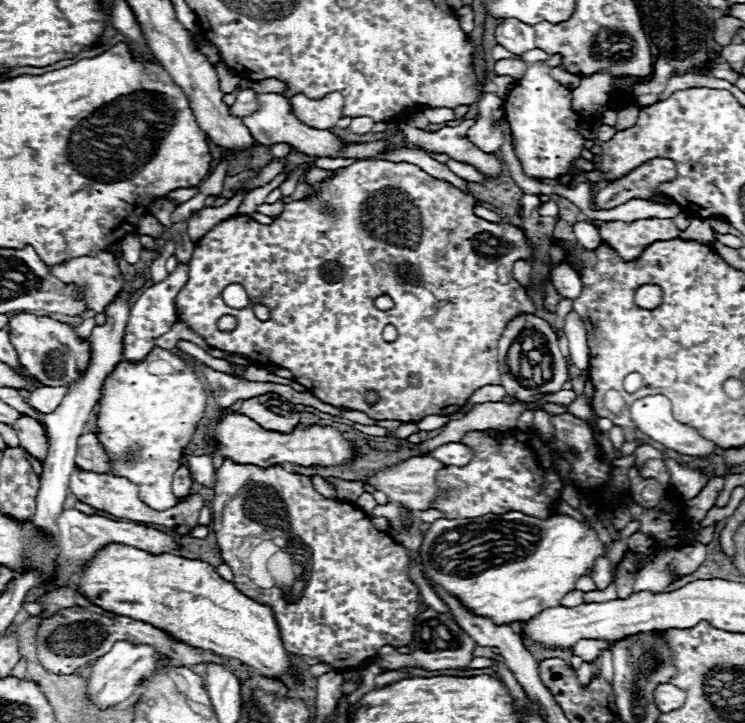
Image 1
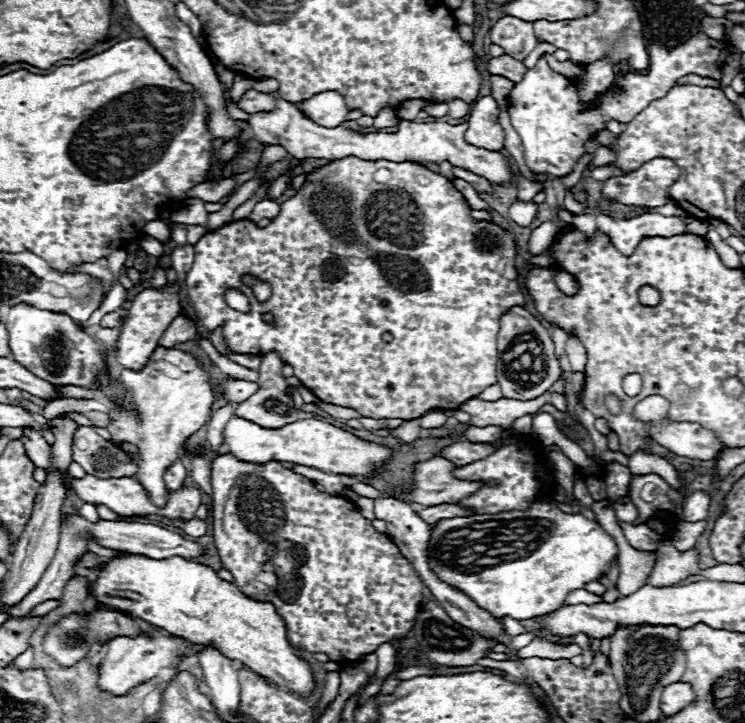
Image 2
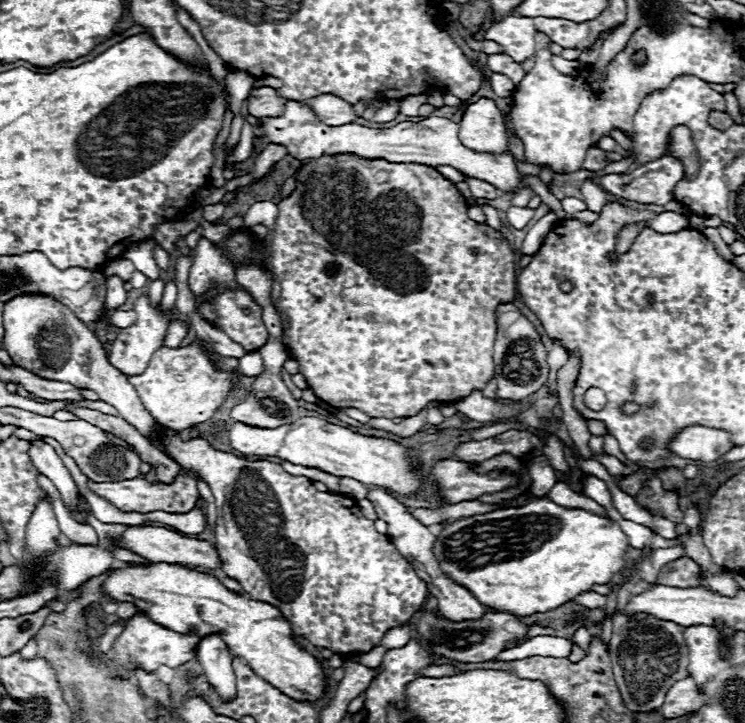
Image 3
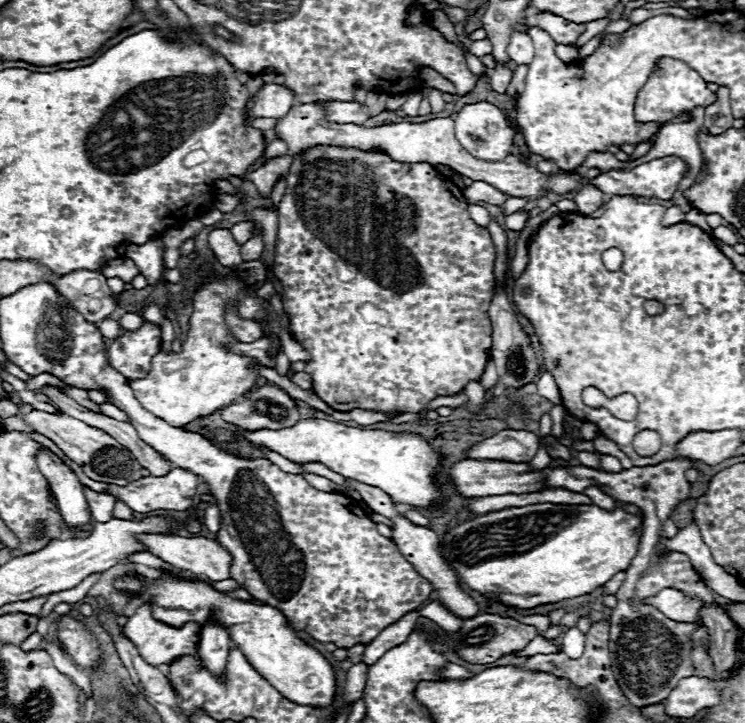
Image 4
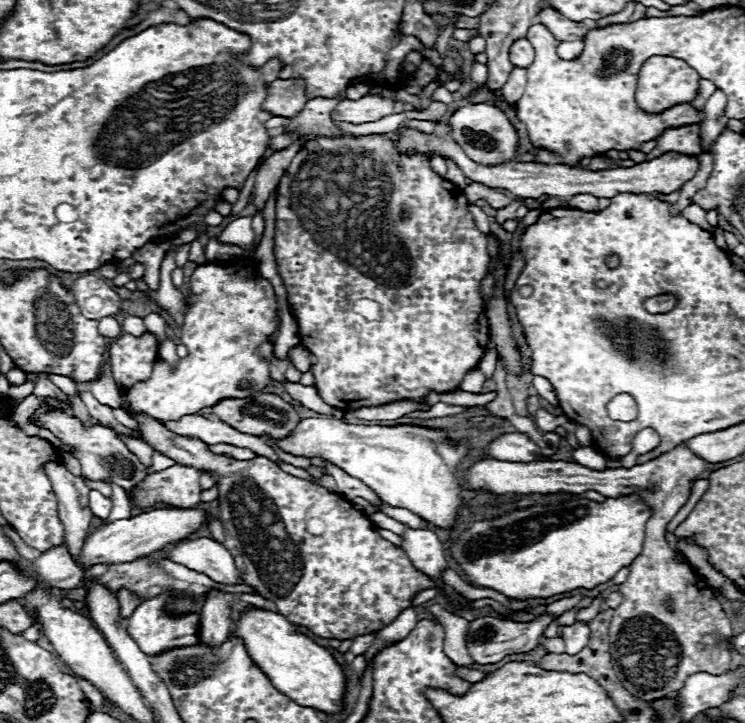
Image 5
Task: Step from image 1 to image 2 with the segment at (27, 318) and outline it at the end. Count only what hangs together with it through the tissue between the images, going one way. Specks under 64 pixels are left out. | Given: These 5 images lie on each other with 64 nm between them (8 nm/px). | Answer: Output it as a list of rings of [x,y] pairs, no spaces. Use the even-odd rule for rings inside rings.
[[[12,306],[6,316],[8,344],[16,362],[38,378],[56,386],[92,386],[100,372],[100,346],[96,340],[80,330],[66,314],[52,314],[36,310],[34,306]]]

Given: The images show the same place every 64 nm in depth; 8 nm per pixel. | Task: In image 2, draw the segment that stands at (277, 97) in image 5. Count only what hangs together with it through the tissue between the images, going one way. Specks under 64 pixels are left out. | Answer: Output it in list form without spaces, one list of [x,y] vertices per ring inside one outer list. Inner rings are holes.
[[[248,90],[248,92],[238,100],[238,108],[244,110],[244,112],[248,112],[248,114],[272,110],[272,106],[274,106],[272,94],[262,94],[262,92],[256,92],[256,90]]]

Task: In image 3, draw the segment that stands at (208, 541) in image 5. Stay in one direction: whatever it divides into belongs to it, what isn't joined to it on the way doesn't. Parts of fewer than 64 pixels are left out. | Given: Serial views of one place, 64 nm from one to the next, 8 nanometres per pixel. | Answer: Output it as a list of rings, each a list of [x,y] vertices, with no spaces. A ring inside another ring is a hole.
[[[140,524],[140,526],[128,526],[122,534],[122,540],[118,542],[120,548],[130,550],[146,560],[152,562],[180,562],[186,566],[196,566],[196,570],[204,570],[204,572],[212,572],[214,568],[220,566],[220,556],[216,552],[216,548],[212,544],[208,544],[206,540],[196,540],[196,538],[188,538],[180,532],[162,528],[162,526],[152,526],[152,524]]]

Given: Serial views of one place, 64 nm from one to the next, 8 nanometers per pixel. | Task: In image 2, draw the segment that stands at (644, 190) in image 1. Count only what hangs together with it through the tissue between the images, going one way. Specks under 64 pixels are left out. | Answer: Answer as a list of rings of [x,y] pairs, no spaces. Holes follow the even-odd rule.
[[[654,158],[640,168],[608,178],[601,196],[626,205],[662,206],[670,202],[668,188],[680,176],[680,168],[670,158]]]

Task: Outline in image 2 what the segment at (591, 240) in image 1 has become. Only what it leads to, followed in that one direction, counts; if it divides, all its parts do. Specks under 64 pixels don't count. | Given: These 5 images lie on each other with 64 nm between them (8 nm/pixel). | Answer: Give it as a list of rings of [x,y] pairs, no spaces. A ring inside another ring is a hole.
[[[558,208],[557,214],[561,220],[572,224],[576,230],[584,232],[588,238],[594,236],[594,232],[596,232],[596,218],[594,218],[594,214],[575,215],[560,208]]]

